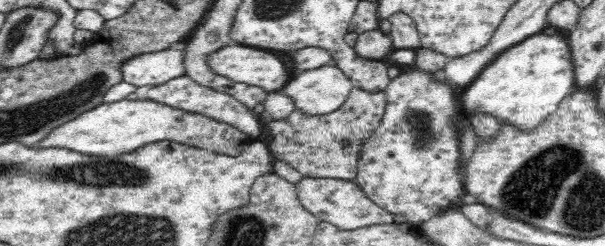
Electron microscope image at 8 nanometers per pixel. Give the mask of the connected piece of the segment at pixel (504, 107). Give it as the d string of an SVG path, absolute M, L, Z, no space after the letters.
M539 33L506 49L462 93L465 111L484 111L501 122L528 131L553 113L566 95L576 88L573 57L568 39Z

